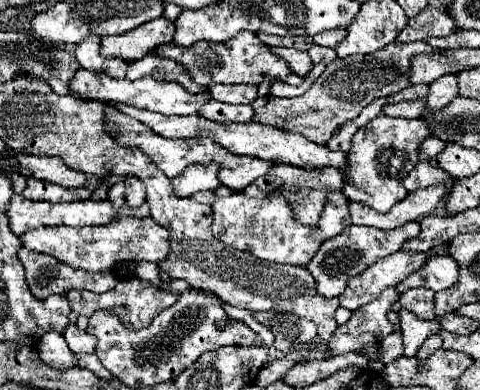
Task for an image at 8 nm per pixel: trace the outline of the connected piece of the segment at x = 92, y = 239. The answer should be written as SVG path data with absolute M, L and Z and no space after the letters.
M126 217L120 221L112 221L108 225L92 225L92 227L48 227L34 229L20 235L20 241L26 249L36 253L48 253L58 261L64 261L76 269L86 271L106 271L122 261L152 261L158 263L168 255L170 241L168 231L160 227L152 217L136 219Z

